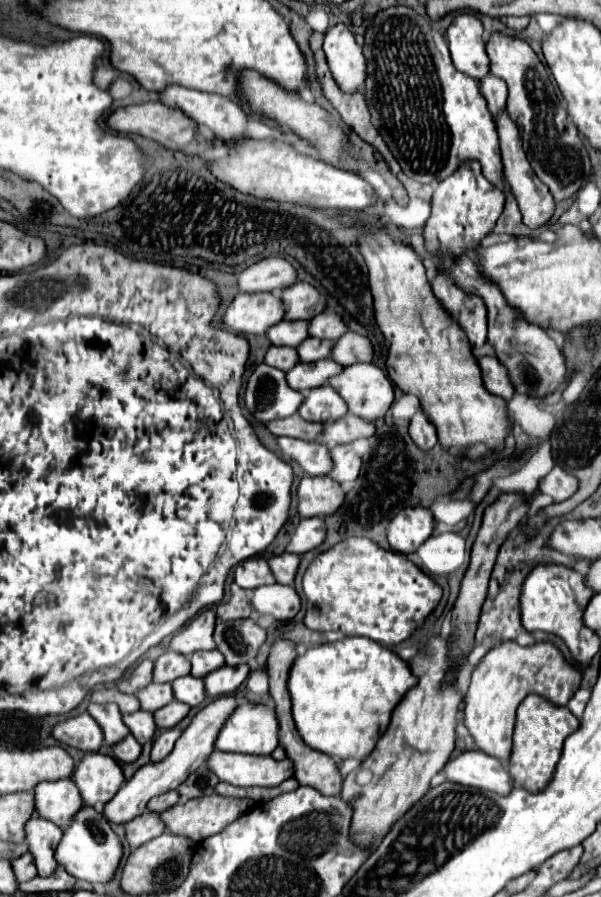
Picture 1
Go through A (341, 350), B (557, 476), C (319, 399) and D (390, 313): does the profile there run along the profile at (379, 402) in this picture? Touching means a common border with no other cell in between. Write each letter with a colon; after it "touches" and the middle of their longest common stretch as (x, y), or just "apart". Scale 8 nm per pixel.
A: touches (357, 362)
B: apart
C: touches (339, 396)
D: touches (390, 378)

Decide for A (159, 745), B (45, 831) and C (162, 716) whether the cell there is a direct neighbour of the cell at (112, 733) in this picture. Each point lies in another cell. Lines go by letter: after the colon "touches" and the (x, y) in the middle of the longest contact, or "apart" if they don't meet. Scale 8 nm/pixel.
A: apart
B: apart
C: apart

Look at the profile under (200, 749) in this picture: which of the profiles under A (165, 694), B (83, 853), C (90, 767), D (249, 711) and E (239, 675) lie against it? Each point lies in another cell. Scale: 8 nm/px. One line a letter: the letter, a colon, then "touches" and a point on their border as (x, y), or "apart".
A: apart
B: touches (104, 815)
C: touches (115, 794)
D: touches (220, 727)
E: touches (225, 695)

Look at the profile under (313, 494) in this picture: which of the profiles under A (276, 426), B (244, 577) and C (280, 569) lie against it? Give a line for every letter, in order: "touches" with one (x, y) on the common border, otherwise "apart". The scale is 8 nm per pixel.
A: apart
B: apart
C: apart

